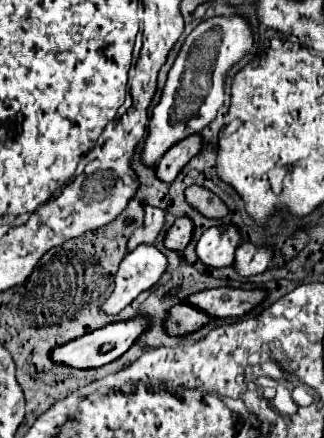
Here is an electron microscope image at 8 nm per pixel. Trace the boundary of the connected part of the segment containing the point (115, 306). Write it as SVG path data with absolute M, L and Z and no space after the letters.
M140 244L134 252L126 254L114 274L114 290L104 300L100 310L116 316L124 310L140 292L150 290L166 272L166 256L152 244Z

